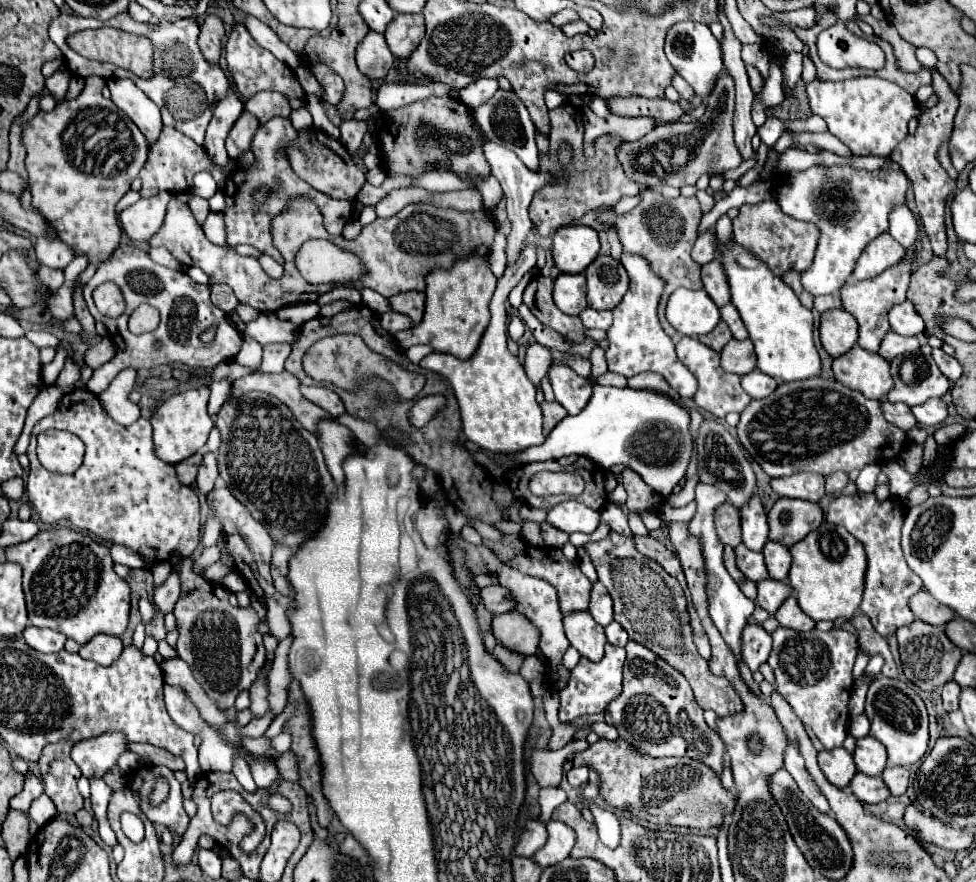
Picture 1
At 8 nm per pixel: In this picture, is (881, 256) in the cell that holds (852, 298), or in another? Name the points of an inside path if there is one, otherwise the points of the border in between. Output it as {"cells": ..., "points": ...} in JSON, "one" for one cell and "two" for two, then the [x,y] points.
{"cells":"two","points":[[853,281],[876,278],[891,266],[898,264],[907,253]]}

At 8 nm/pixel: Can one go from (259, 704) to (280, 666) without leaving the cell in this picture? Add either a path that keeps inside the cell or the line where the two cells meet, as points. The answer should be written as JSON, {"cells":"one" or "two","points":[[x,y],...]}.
{"cells":"two","points":[[269,711],[268,675],[270,674],[270,669]]}

